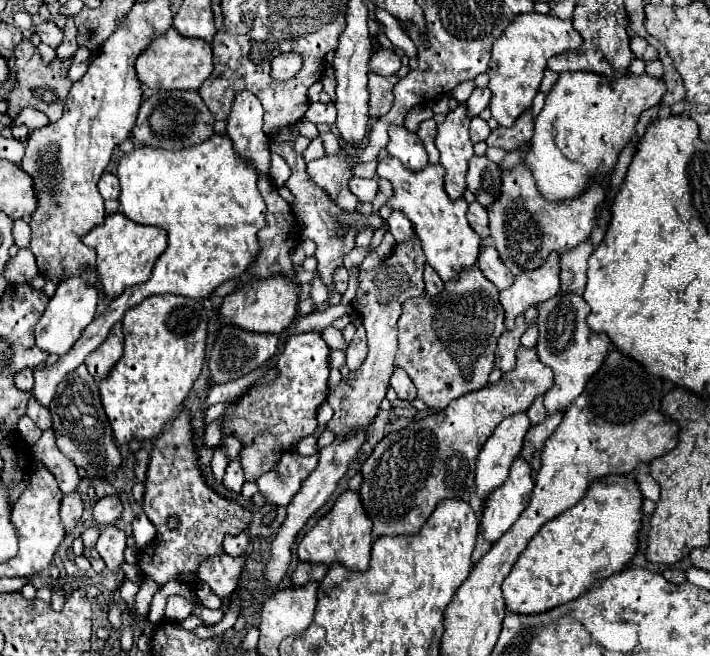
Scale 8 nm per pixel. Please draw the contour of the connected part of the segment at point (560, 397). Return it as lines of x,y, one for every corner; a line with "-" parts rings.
558,292
550,300
544,300
544,304
536,304
536,308
540,328
536,350
542,364
550,366
554,372
554,386
544,394
546,412
552,414
556,410
566,410
568,404
582,394
586,382
604,362
604,356
610,348
610,340
602,332
592,332
588,328
586,318
590,314
590,308
580,294

